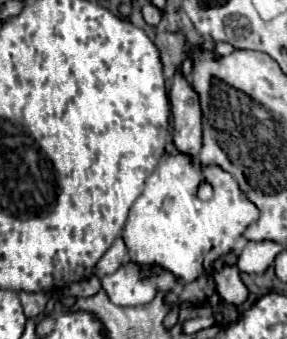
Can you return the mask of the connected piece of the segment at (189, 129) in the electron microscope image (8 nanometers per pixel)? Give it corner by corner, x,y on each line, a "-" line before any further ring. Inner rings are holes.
182,70
174,74
168,96
174,118
172,140
180,152
186,152
196,160
202,148
202,110
196,90
184,78

